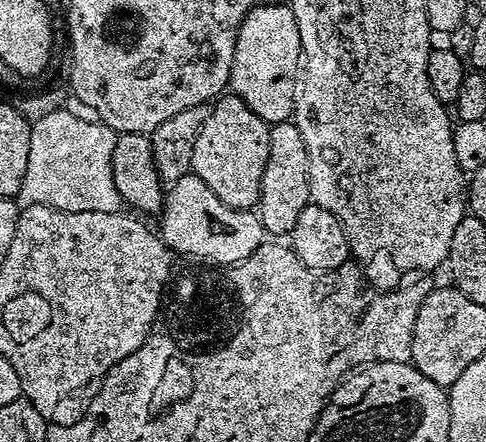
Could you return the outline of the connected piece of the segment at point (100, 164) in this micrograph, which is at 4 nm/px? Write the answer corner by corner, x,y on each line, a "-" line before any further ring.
63,110
54,114
46,114
46,118
38,118
32,124
30,138
30,162
26,162
26,178
22,178
20,195
21,205
41,204
67,212
118,212
122,201
114,186
112,173
112,155
116,145
117,133
100,122
85,122
74,118
74,114

